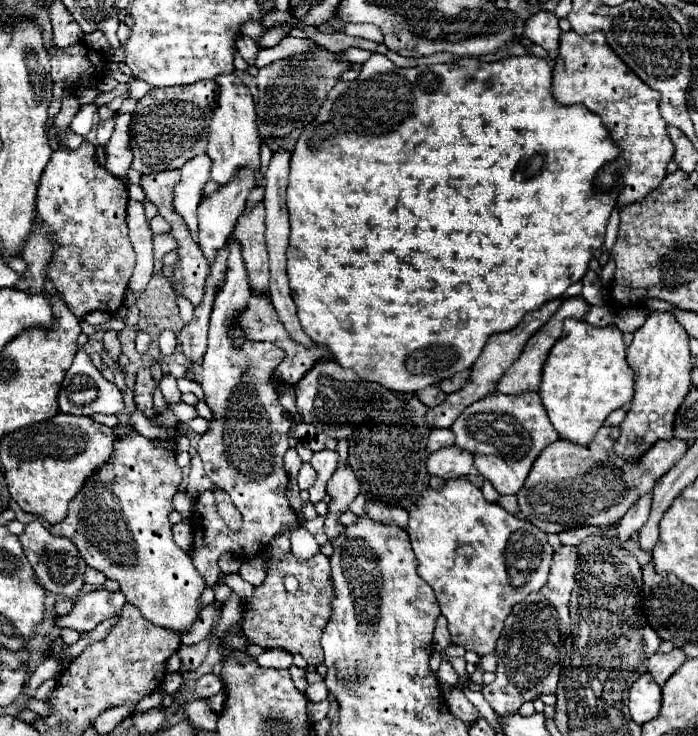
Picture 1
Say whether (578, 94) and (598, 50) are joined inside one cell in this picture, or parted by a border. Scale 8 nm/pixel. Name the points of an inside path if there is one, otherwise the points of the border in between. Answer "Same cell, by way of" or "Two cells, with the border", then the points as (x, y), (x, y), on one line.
Same cell, by way of (586, 91)

